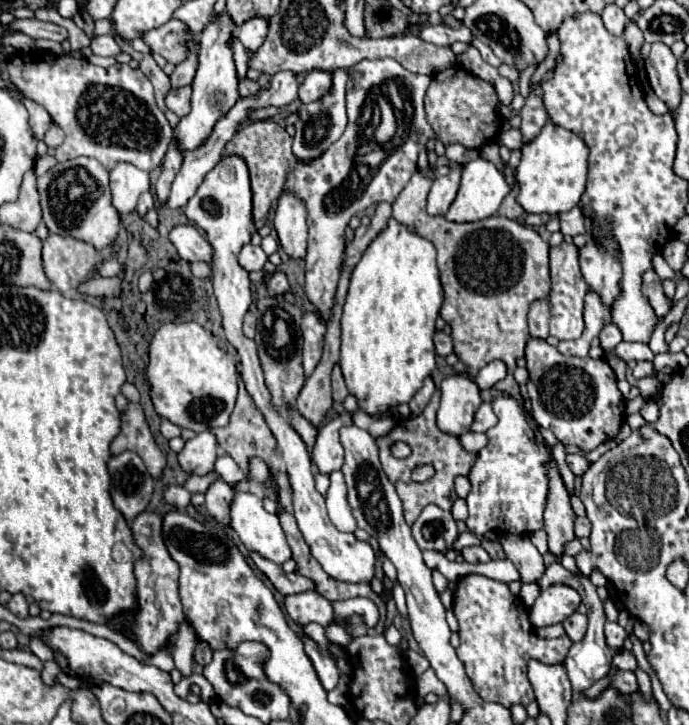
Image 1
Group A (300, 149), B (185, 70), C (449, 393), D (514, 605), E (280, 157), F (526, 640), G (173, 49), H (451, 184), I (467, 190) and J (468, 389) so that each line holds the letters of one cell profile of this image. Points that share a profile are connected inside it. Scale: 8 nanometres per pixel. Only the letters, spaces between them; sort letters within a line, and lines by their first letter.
A
B
C J
D F
E
G
H
I

